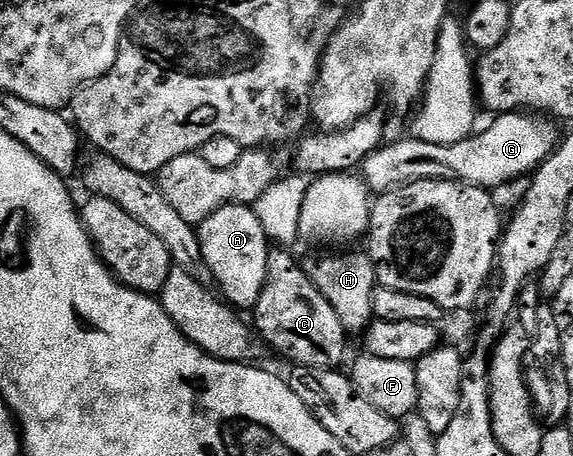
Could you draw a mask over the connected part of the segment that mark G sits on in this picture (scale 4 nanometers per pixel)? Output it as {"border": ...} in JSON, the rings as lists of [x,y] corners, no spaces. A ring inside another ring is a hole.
{"border":[[[519,111],[497,115],[493,119],[496,121],[481,136],[473,134],[448,148],[415,138],[400,140],[397,144],[385,143],[377,152],[365,158],[362,179],[376,194],[390,192],[401,184],[413,184],[416,180],[462,180],[465,184],[496,190],[499,184],[515,176],[527,177],[557,147],[556,124],[551,119],[548,121],[539,118],[539,115],[521,114]]]}

